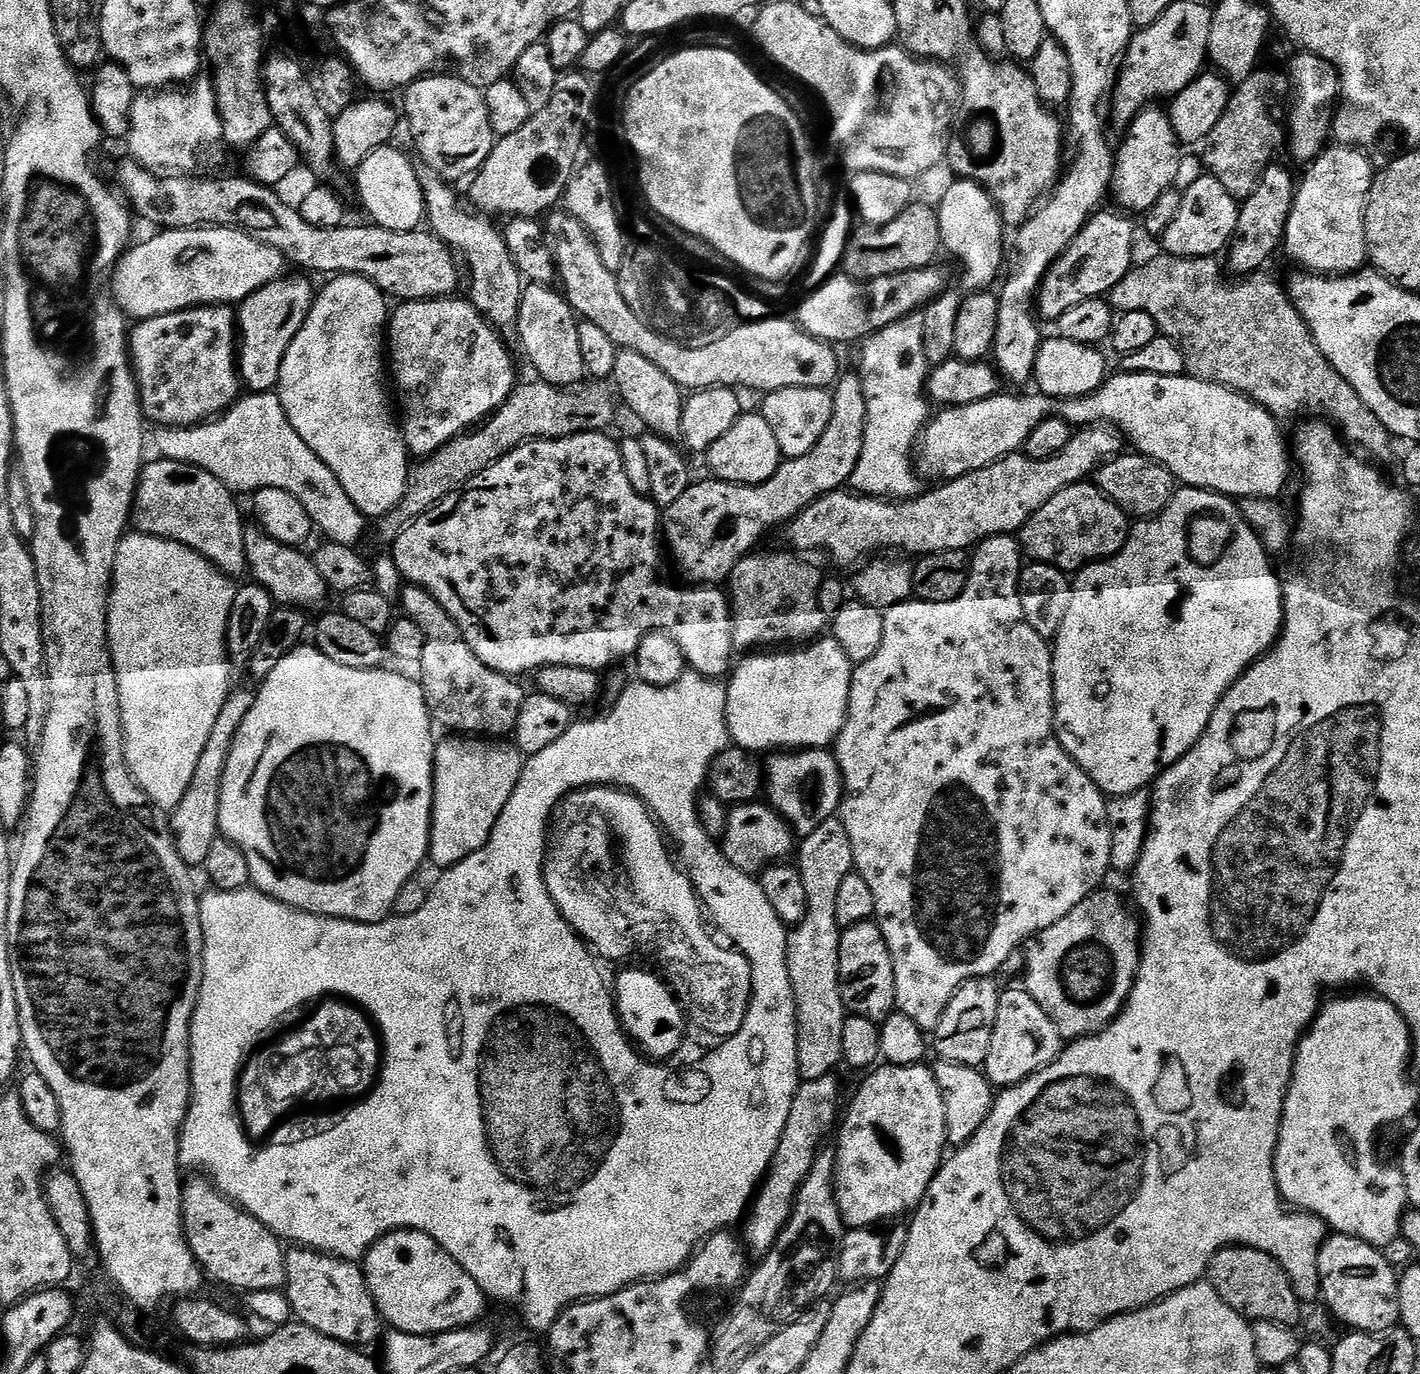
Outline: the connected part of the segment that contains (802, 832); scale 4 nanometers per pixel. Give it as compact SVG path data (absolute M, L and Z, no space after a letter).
M823 748L784 750L769 755L767 760L767 803L792 827L797 837L814 834L822 822L833 819L839 813L840 800L844 797L844 779L831 751Z

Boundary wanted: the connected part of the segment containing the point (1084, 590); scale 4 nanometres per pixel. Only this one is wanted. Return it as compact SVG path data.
M1184 486L1173 492L1172 501L1158 515L1141 519L1137 524L1140 525L1137 528L1135 525L1131 529L1128 540L1124 543L1118 555L1112 556L1108 560L1097 560L1095 564L1089 564L1087 568L1081 568L1079 572L1075 573L1072 580L1070 610L1066 614L1066 618L1062 618L1062 626L1056 631L1054 647L1052 648L1052 685L1054 686L1054 702L1056 703L1056 737L1060 740L1061 746L1076 759L1078 766L1082 766L1086 770L1086 774L1090 774L1092 781L1100 787L1100 791L1108 798L1134 794L1136 791L1149 787L1171 764L1184 757L1202 738L1202 734L1206 730L1218 702L1226 694L1226 690L1230 690L1237 678L1276 643L1280 635L1280 629L1284 627L1284 589L1281 577L1276 577L1276 572L1272 569L1271 562L1268 561L1270 553L1261 542L1258 533L1244 521L1244 515L1240 513L1239 507L1229 497L1222 496L1219 492L1210 492L1207 488Z

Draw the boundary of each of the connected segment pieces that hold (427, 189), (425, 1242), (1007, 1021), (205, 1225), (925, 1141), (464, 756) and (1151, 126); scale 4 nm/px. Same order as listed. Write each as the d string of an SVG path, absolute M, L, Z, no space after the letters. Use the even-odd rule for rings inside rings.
M421 167L419 173L427 227L439 240L446 242L463 262L467 281L468 278L470 280L468 299L492 327L515 327L524 279L507 248L503 231L490 224L492 222L487 217L478 215L465 201L464 205L456 197L456 192L452 189L455 187L434 174L434 170Z
M404 1228L400 1232L387 1232L385 1236L378 1242L374 1242L372 1249L362 1257L362 1267L364 1275L368 1277L368 1289L376 1303L376 1309L380 1311L381 1317L385 1321L392 1323L391 1327L398 1332L409 1332L415 1336L437 1336L440 1332L453 1332L459 1328L471 1328L477 1323L476 1320L484 1312L484 1303L486 1297L483 1290L478 1286L478 1282L474 1282L474 1278L470 1278L470 1274L466 1274L466 1270L462 1270L462 1266L458 1266L458 1262L450 1253L444 1249L441 1244L434 1238L430 1238L430 1234L425 1232L415 1232L409 1228Z
M1023 986L1004 988L1000 993L998 1014L994 1018L994 1030L990 1038L990 1050L986 1054L982 1071L991 1082L993 1089L1003 1090L1020 1084L1038 1070L1050 1066L1060 1059L1062 1037L1050 1022L1048 1015L1030 998Z
M203 1174L193 1175L193 1180L185 1179L182 1187L182 1214L184 1215L184 1239L188 1241L196 1263L220 1284L228 1288L237 1288L241 1294L249 1292L265 1292L275 1288L283 1289L286 1284L285 1245L258 1218L254 1218L245 1210L239 1208L233 1200L228 1199L209 1177Z
M885 1063L883 1066L877 1066L867 1073L868 1076L860 1084L860 1089L852 1096L852 1101L847 1101L846 1111L838 1124L838 1135L835 1137L836 1145L836 1205L840 1211L840 1217L844 1220L848 1228L870 1228L873 1226L883 1225L885 1222L892 1222L895 1216L900 1216L903 1212L907 1214L915 1213L920 1203L924 1201L926 1190L930 1182L936 1177L936 1172L940 1169L942 1161L945 1159L946 1145L948 1144L948 1135L946 1134L946 1106L942 1102L942 1090L938 1090L938 1082L934 1078L932 1068L926 1066L923 1068L920 1064L903 1064Z
M448 738L436 744L436 757L432 767L432 833L428 839L428 855L440 868L455 868L470 854L484 849L492 831L500 823L502 810L510 802L510 794L520 781L526 757L515 743L500 738Z
M1149 106L1139 112L1132 123L1127 125L1126 132L1128 137L1124 145L1121 148L1119 145L1114 152L1110 196L1121 204L1119 207L1125 213L1145 214L1155 206L1162 194L1172 190L1177 183L1175 180L1180 172L1182 145L1174 134L1174 126L1167 111L1160 106Z

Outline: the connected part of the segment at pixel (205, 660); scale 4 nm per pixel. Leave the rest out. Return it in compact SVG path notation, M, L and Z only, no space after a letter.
M128 534L120 541L116 551L116 568L112 571L112 586L108 598L108 649L112 651L112 670L116 675L120 729L124 735L124 760L128 763L128 773L136 780L136 784L161 810L174 809L178 806L178 802L182 802L182 794L186 794L186 786L190 786L190 778L194 778L194 769L198 767L198 758L207 740L210 739L210 730L214 727L222 706L226 706L226 698L230 691L228 683L232 680L231 670L233 671L228 658L226 630L230 618L230 606L234 606L236 589L237 585L219 568L215 568L209 560L202 558L202 554L173 540L163 540L157 536L143 534Z

